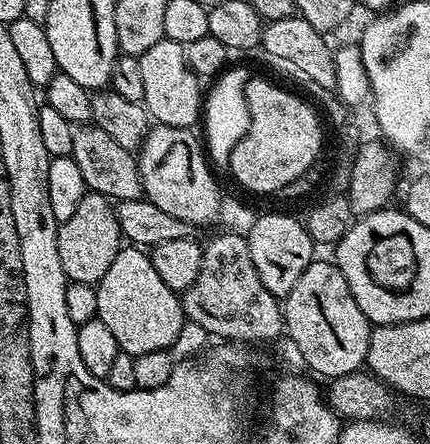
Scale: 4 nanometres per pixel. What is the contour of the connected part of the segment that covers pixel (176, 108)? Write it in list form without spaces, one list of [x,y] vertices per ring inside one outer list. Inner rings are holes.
[[[163,38],[160,44],[148,48],[138,59],[140,72],[144,83],[145,105],[149,117],[159,126],[175,126],[181,130],[193,127],[203,113],[204,88],[203,83],[188,68],[186,52],[179,42]]]

